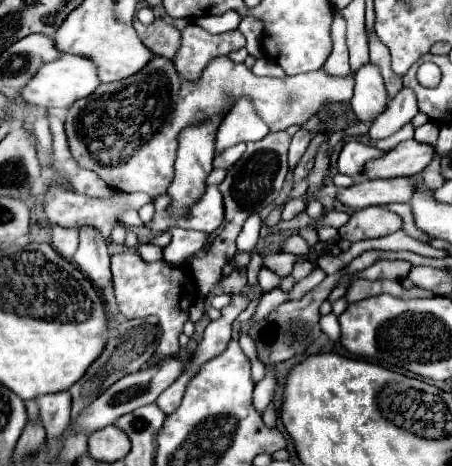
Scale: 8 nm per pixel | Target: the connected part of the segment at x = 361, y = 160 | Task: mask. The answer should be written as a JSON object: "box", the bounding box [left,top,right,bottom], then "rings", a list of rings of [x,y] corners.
{"box":[336,139,382,179],"rings":[[[352,139],[342,147],[336,169],[342,175],[350,175],[350,177],[358,179],[362,175],[364,163],[372,157],[380,157],[380,153],[382,153],[380,149],[372,149],[370,145],[364,145],[364,143]]]}

